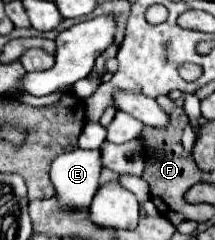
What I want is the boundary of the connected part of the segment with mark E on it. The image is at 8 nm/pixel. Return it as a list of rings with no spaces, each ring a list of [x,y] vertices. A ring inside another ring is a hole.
[[[76,149],[54,159],[50,179],[62,207],[88,207],[98,189],[100,171],[100,149]]]

